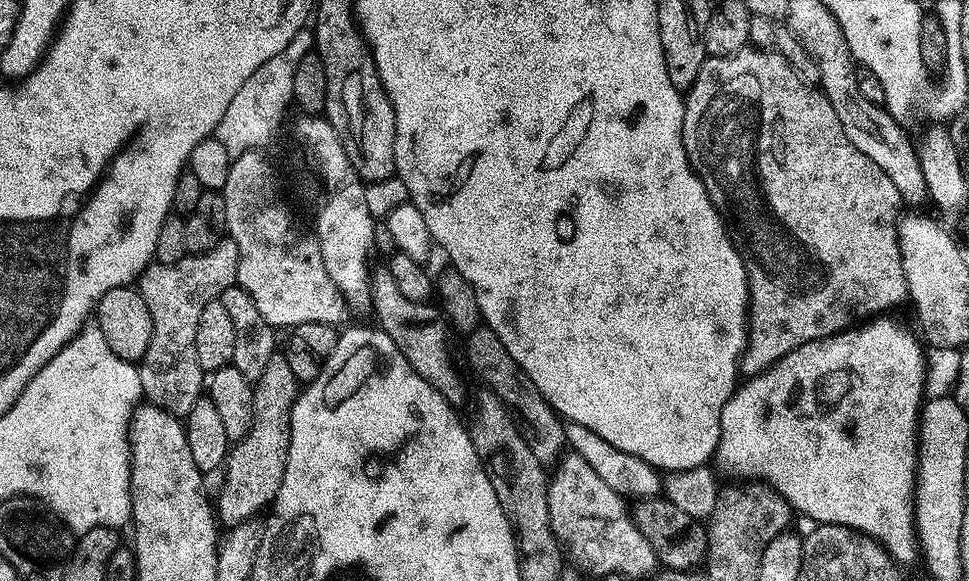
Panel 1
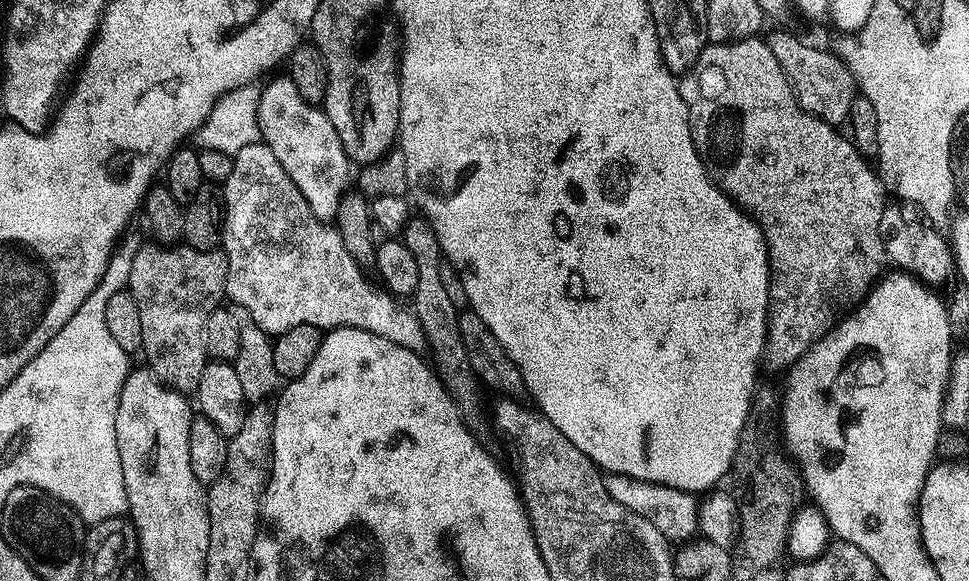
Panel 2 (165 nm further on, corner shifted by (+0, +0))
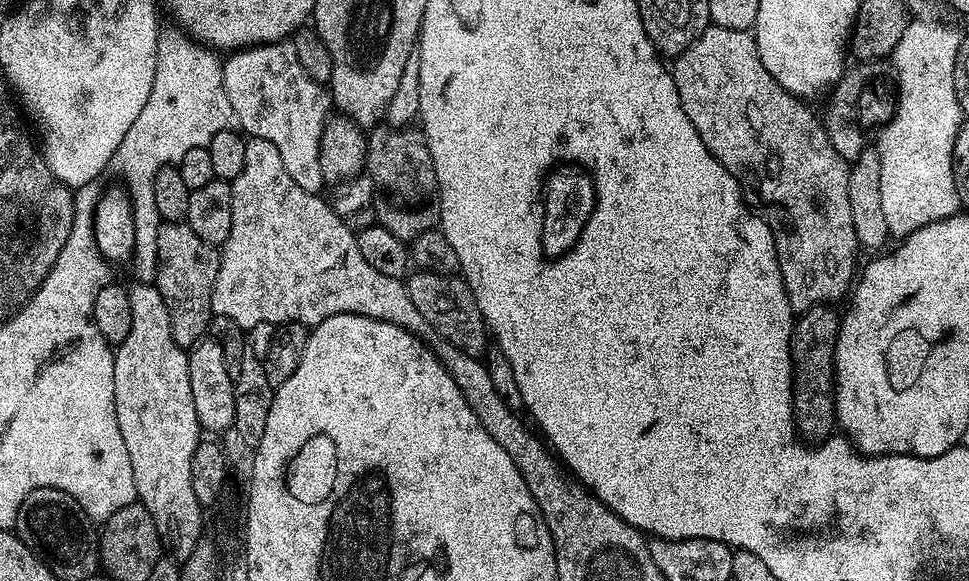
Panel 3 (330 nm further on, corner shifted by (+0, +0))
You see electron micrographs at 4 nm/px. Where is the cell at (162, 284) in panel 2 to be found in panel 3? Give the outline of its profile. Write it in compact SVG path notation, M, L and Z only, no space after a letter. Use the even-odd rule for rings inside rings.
M187 222L159 225L156 232L156 280L154 287L162 294L170 314L174 342L185 350L205 339L214 315L212 291L220 269L220 252L213 245L202 242Z

